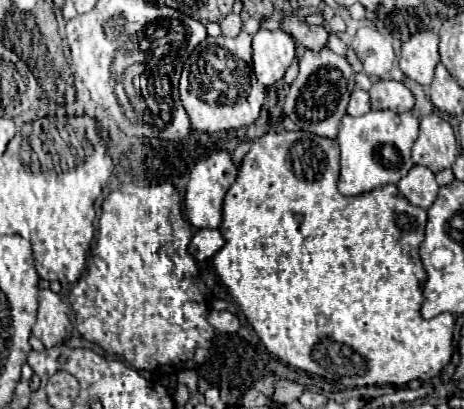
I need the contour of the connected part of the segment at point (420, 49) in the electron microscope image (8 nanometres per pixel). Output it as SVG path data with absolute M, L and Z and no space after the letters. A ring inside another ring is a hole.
M431 30L413 34L401 50L401 70L407 78L415 80L421 86L429 86L433 80L433 70L439 64L437 52L439 38Z

